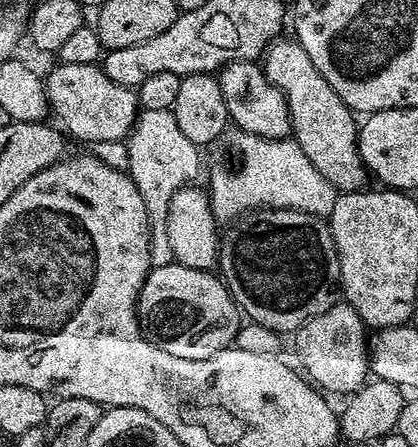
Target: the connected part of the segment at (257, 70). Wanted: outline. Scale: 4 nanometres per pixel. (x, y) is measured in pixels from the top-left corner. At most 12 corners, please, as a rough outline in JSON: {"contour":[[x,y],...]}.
{"contour":[[257,61],[218,72],[230,122],[247,135],[286,139],[284,94]]}

